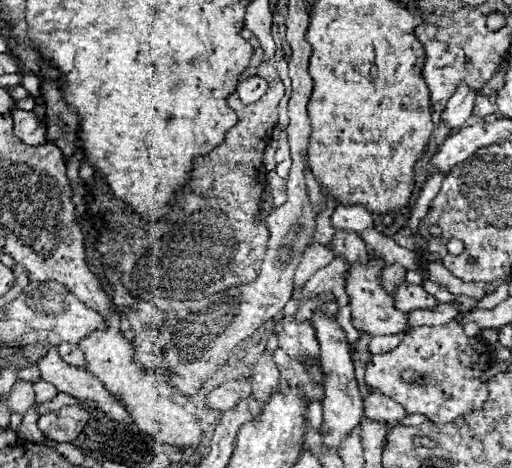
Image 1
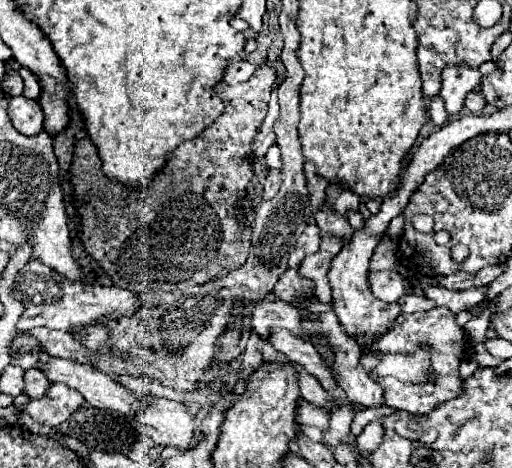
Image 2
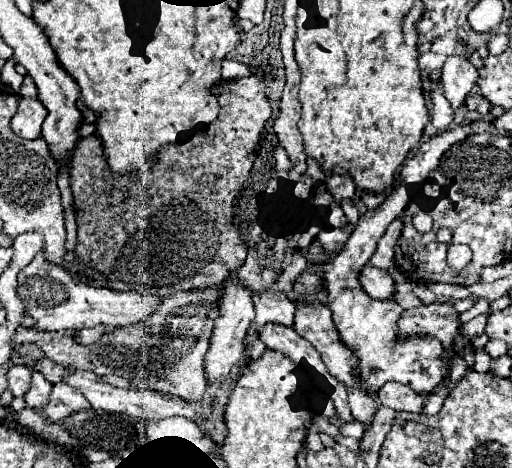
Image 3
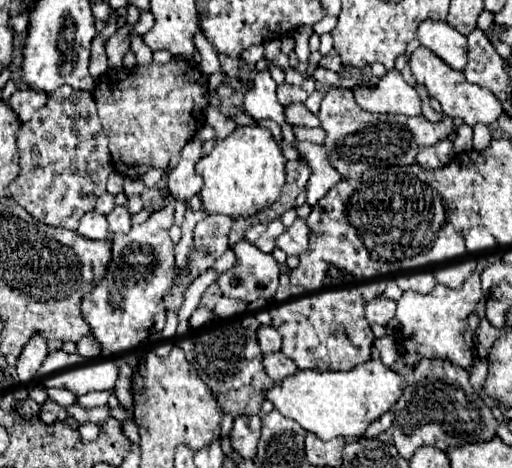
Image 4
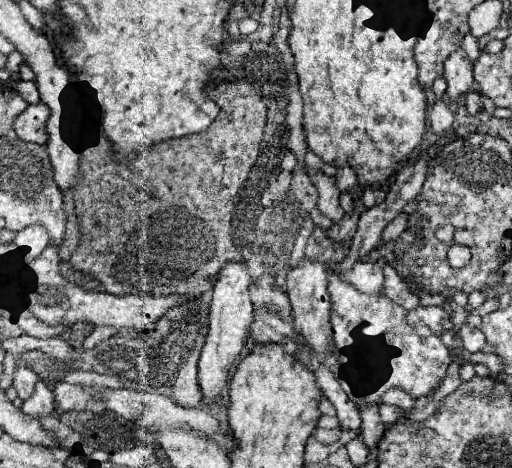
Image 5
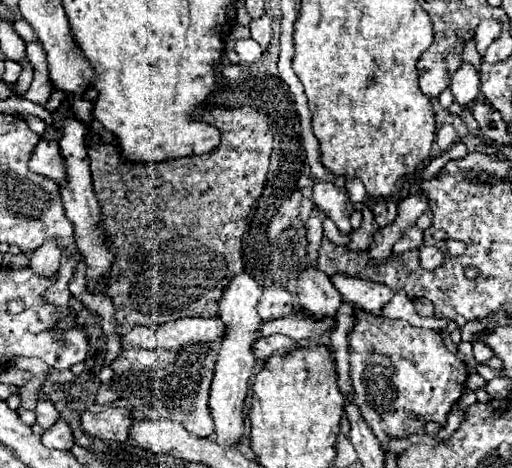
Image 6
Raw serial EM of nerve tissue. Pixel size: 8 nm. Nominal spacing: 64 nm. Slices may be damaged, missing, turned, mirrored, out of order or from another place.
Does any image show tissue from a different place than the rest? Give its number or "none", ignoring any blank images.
4

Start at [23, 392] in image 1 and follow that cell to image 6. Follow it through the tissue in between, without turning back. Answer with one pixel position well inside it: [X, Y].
[45, 413]

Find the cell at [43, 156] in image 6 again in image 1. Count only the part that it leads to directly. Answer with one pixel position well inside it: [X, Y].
[26, 126]

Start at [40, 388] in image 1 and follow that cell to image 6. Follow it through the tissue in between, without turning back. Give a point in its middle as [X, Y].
[60, 437]

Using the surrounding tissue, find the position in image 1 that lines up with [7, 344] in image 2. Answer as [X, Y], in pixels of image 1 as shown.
[20, 360]

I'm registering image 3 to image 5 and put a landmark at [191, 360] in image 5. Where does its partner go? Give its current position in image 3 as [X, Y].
[191, 360]

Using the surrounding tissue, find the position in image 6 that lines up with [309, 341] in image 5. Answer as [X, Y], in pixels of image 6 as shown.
[323, 361]

